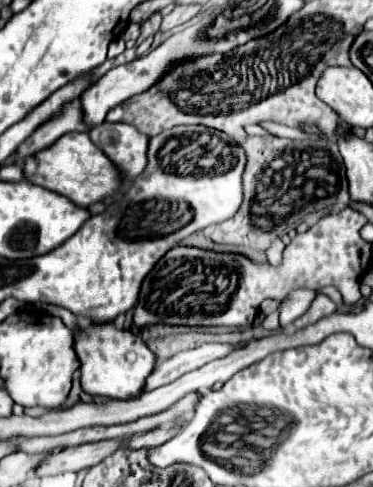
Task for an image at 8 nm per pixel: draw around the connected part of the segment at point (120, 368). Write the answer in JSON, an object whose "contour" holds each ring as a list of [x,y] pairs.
{"contour":[[[113,322],[103,324],[81,324],[81,328],[75,332],[75,352],[81,362],[81,386],[91,396],[105,396],[105,398],[117,398],[117,400],[129,400],[131,396],[139,396],[139,392],[145,386],[145,378],[155,368],[155,356],[145,346],[141,336],[129,332],[129,330],[117,330]]]}

